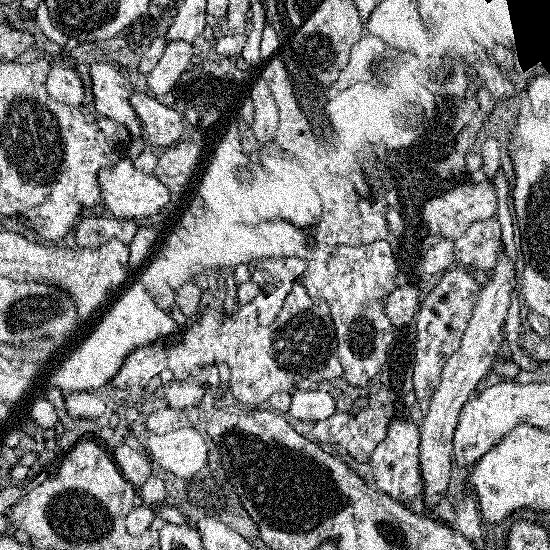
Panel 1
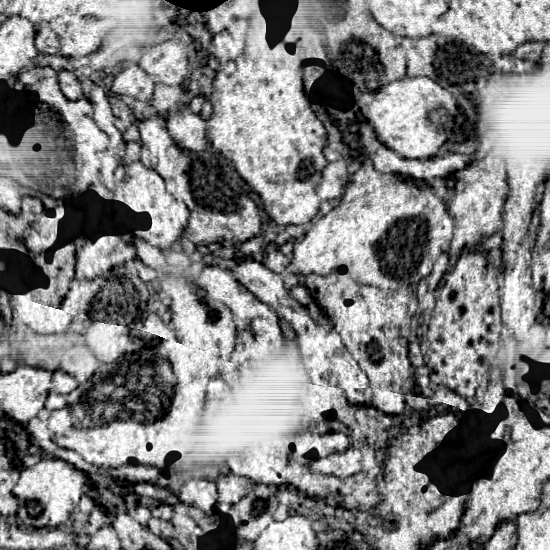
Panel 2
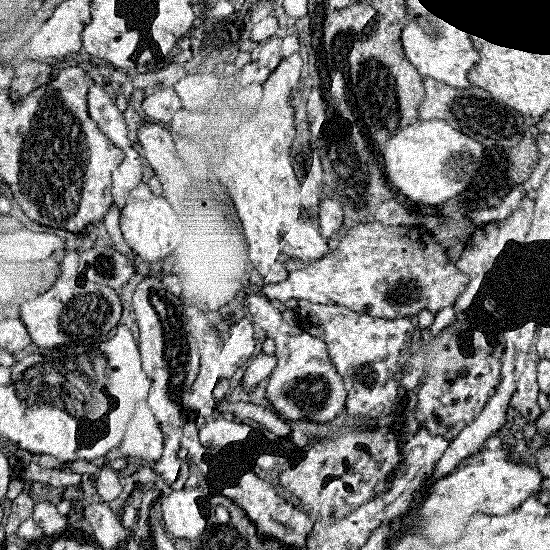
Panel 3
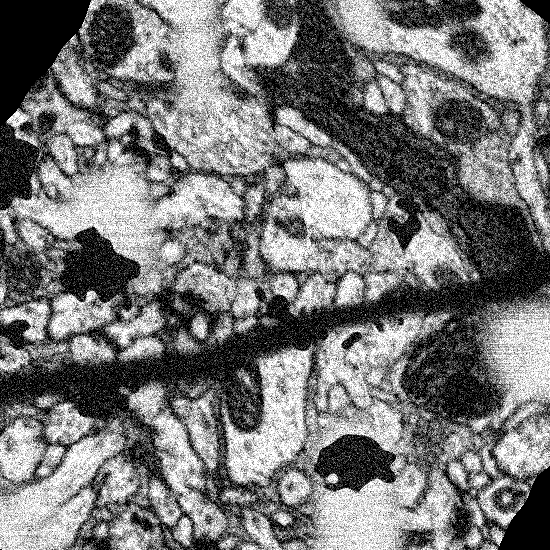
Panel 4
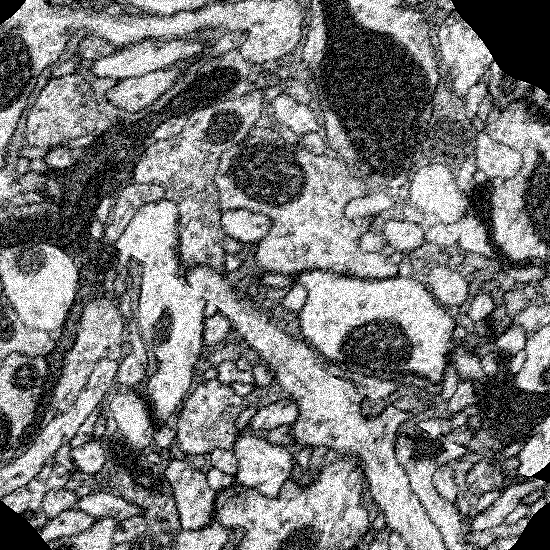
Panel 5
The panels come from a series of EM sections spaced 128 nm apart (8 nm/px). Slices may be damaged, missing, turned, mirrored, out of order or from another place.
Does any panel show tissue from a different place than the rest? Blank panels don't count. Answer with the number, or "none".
none

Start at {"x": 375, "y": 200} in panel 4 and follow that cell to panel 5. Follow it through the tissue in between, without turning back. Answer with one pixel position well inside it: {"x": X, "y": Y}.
{"x": 134, "y": 195}

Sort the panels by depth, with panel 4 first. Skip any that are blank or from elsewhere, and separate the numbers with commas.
4, 5, 1, 3, 2

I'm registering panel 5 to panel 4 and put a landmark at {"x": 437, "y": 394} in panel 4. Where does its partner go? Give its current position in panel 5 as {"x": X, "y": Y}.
{"x": 411, "y": 136}

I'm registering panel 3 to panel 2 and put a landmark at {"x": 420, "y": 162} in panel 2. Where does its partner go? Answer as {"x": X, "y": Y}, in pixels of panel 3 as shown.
{"x": 438, "y": 209}

